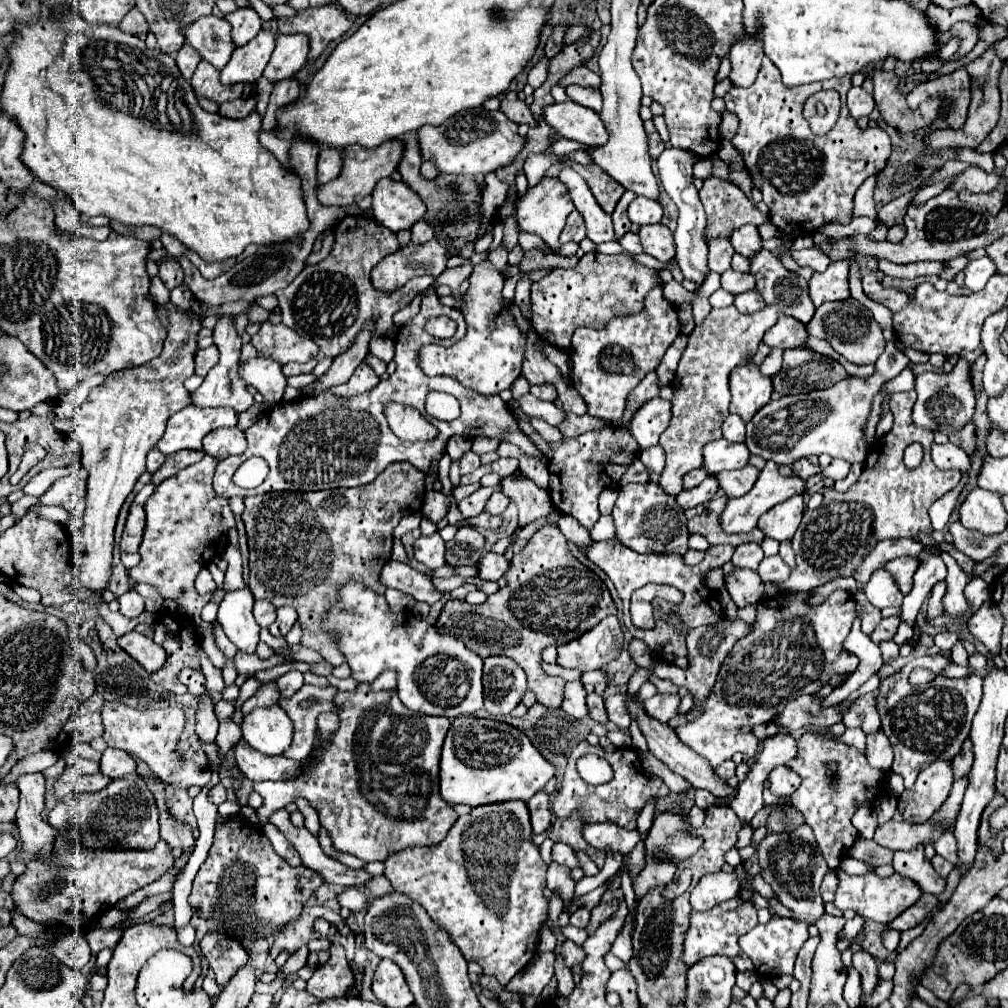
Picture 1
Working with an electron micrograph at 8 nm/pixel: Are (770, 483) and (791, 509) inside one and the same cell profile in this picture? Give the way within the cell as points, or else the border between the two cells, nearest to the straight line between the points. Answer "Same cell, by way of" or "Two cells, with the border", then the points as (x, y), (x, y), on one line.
Two cells, with the border (757, 527), (758, 520), (762, 517), (762, 514), (774, 509), (774, 506), (789, 500), (792, 496), (803, 494)

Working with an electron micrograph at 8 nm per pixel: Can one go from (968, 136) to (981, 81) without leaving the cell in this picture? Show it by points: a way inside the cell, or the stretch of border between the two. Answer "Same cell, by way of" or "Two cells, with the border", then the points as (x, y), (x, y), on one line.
Same cell, by way of (973, 114)

